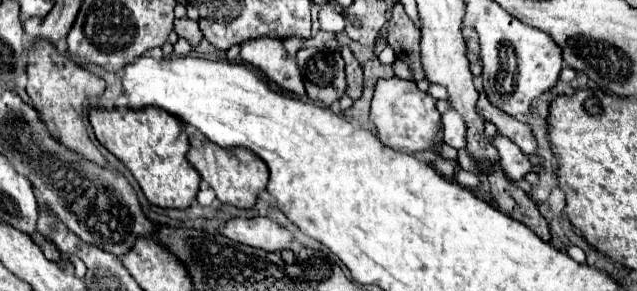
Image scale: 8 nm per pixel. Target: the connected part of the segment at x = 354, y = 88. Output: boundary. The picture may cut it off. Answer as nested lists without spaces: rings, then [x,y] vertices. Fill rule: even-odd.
[[[341,46],[341,56],[345,60],[345,72],[347,72],[347,94],[357,100],[361,96],[361,86],[363,86],[363,70],[359,62],[355,60],[353,52],[349,46]]]

